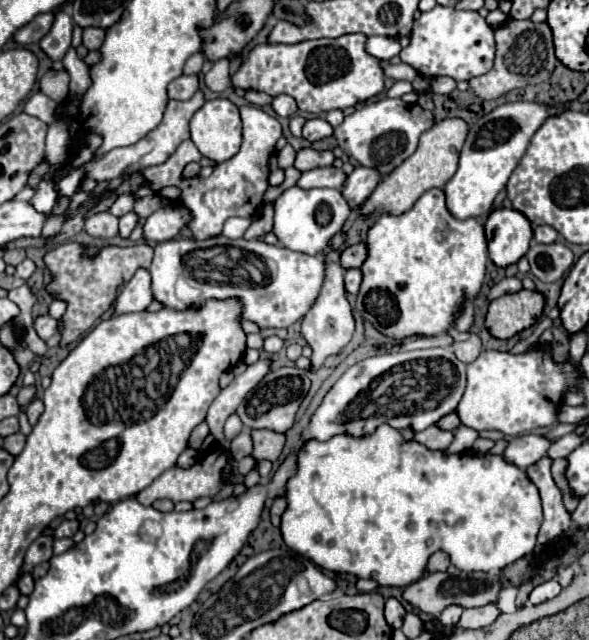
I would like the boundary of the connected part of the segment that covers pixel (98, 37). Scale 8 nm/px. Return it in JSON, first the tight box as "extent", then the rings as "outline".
{"extent":[83,28,105,50],"outline":[[[85,28],[83,30],[83,46],[87,50],[99,50],[105,40],[105,30],[101,28]]]}

